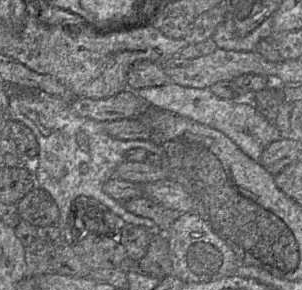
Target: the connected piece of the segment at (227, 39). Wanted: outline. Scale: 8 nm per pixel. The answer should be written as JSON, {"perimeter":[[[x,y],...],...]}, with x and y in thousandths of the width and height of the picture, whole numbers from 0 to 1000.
{"perimeter":[[[901,55],[811,124],[791,124],[765,62],[745,62],[715,97],[702,134],[719,166],[758,176],[838,176],[861,138],[901,121]]]}

